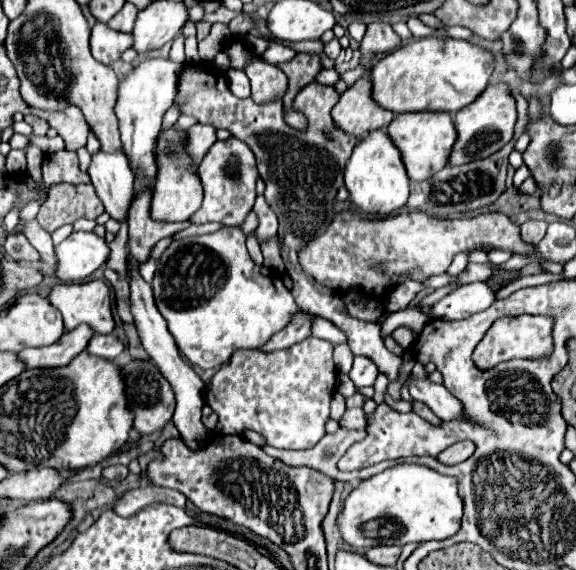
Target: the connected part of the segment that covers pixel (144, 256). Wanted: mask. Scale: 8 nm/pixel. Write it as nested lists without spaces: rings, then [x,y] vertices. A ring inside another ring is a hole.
[[[144,192],[134,200],[128,212],[128,224],[130,224],[130,254],[138,262],[146,262],[152,254],[152,248],[158,244],[158,240],[176,234],[184,228],[188,228],[191,222],[176,222],[176,224],[160,224],[150,218],[150,194]]]

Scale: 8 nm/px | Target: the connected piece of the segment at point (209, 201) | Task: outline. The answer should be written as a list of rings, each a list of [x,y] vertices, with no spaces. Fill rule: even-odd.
[[[228,138],[222,142],[218,140],[204,156],[198,168],[198,176],[204,186],[204,202],[190,220],[196,224],[202,222],[222,222],[226,226],[242,224],[246,214],[252,210],[256,198],[254,186],[258,180],[258,170],[256,170],[256,160],[252,150],[238,138]]]

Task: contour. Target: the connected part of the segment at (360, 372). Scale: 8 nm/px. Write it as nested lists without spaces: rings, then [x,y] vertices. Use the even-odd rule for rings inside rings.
[[[356,356],[354,366],[350,370],[350,378],[356,384],[356,388],[372,386],[376,376],[378,376],[378,368],[374,368],[374,364],[370,364],[370,360],[366,360],[364,356]]]

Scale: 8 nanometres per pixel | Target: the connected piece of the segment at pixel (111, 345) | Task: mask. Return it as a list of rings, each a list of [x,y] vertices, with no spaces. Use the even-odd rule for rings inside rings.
[[[94,334],[86,350],[88,350],[92,356],[104,358],[104,360],[114,360],[114,358],[124,350],[124,344],[122,344],[114,334],[108,334],[108,336]]]

